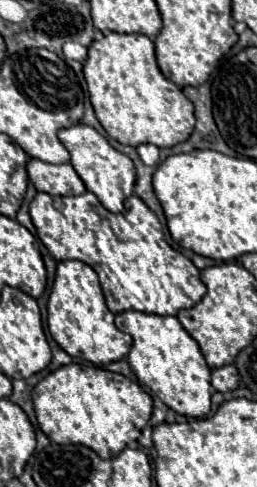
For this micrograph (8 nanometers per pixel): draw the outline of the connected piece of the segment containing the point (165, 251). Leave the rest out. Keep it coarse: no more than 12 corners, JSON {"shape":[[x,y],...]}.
{"shape":[[37,194],[55,260],[99,274],[113,314],[177,316],[207,292],[135,194]]}

